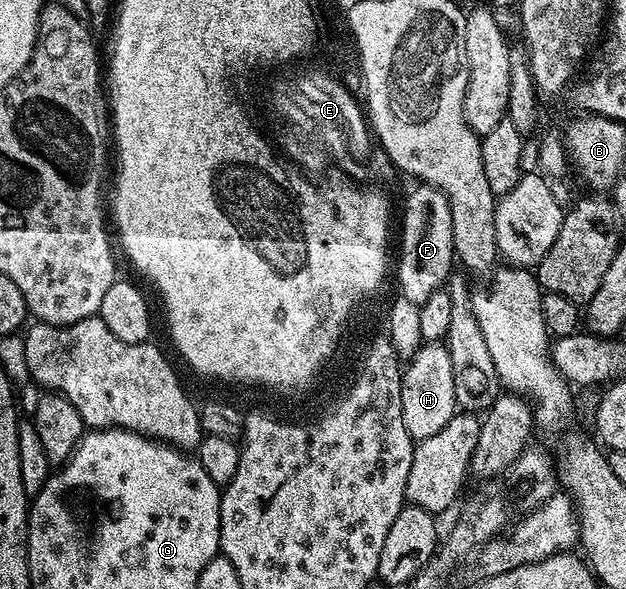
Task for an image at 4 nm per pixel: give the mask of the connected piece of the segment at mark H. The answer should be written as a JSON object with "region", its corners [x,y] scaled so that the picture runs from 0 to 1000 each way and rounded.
{"region":[[[704,581],[674,582],[673,593],[645,620],[641,633],[641,681],[644,683],[644,723],[665,750],[701,737],[733,694],[727,676],[727,628],[720,621],[720,601]]]}

